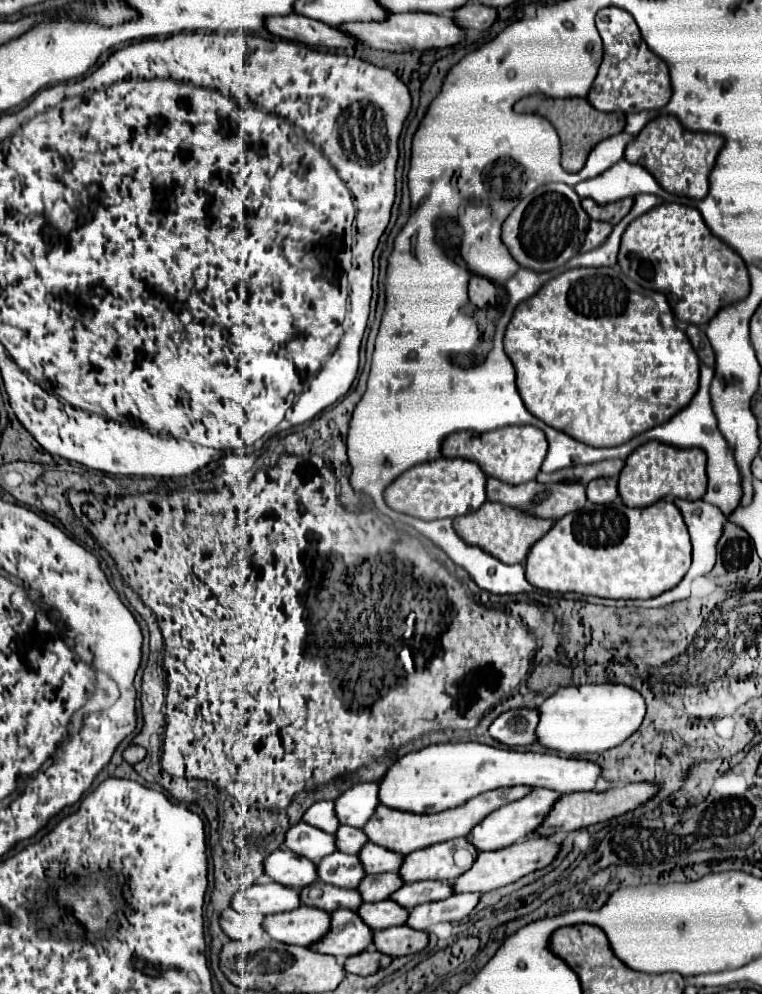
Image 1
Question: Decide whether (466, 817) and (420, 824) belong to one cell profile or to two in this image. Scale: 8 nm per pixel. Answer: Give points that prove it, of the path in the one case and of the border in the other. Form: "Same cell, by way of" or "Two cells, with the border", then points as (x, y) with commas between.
Same cell, by way of (445, 831)

